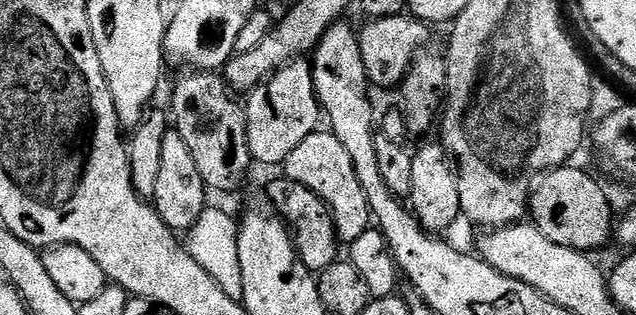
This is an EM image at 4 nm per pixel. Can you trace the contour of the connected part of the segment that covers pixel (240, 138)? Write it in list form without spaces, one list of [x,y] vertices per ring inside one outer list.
[[[190,70],[185,74],[187,76],[182,76],[175,82],[174,93],[170,96],[168,112],[172,117],[173,127],[180,134],[180,138],[184,138],[188,150],[192,150],[192,159],[196,162],[196,170],[200,170],[200,178],[203,182],[208,186],[218,184],[222,192],[234,192],[245,182],[250,166],[252,167],[245,107],[233,100],[235,97],[228,91],[228,85],[221,75],[197,70]]]

